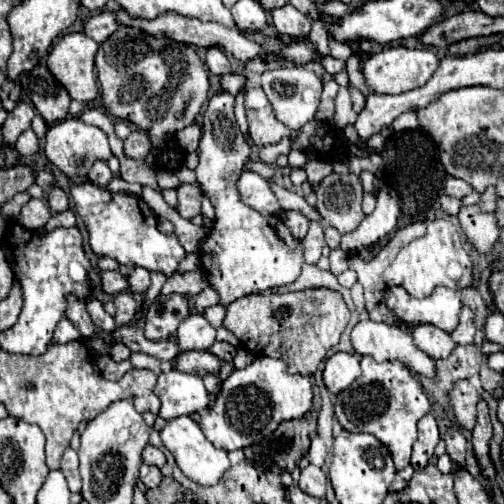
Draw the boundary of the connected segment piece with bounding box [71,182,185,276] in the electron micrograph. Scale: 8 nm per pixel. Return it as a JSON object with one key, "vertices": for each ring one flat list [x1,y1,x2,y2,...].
{"vertices":[[91,182,73,186,71,196,77,214,85,222,91,248,97,256,111,256,119,264,143,266,147,270,159,270,167,276,177,270,179,262,185,256,185,250,177,242,175,234,167,236,157,230,157,216,143,198,119,192,101,192,101,188,91,186]]}

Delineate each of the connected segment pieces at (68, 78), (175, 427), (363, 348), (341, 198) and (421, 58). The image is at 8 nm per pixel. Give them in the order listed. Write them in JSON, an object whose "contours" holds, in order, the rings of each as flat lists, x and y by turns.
{"contours":[[[73,32,61,36,47,56,49,70,57,80,61,80,73,100,91,102,99,94,93,66,95,52,97,42,85,34]],[[179,416,175,420,169,420,163,426,163,430,159,432,159,436,161,436,163,446,175,456,177,466,183,470,183,474,189,476,197,484,203,484,203,486,217,484,221,480,221,476,225,474,225,470,229,470,229,466,231,466,231,462,227,458,227,452,215,448,205,438,205,434,201,432,201,428,189,416]],[[361,320,351,330,351,344,361,356,367,354,377,362,399,360,421,376,435,376,435,360,421,352,409,334,395,326]],[[337,174,325,176,317,190,317,210,327,226,337,228,341,234,355,230,365,218,361,210,363,186,357,174]],[[389,46,377,54,371,54,363,62,365,84,371,92,379,94,401,94,407,90,421,88,437,70,439,58,429,48,405,48,405,46]]]}

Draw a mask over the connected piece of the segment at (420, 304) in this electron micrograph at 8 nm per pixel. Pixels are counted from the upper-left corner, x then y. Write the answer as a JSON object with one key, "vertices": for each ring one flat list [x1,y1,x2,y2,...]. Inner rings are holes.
{"vertices":[[439,286,427,298,413,298,405,288,389,288,383,302,407,324,433,324,445,332,453,332,459,324,461,298,455,290]]}

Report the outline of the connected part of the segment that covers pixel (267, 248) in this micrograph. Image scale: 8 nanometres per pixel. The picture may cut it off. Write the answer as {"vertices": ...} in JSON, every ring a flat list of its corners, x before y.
{"vertices":[[219,90,211,96,209,106,203,114,203,134,197,148,199,166,195,168,197,182,215,206,217,216,215,226,205,238,199,254,209,284,219,292,223,306,229,306,241,296,265,292,273,286,293,282,299,276,303,264,301,240,291,236,283,220,277,216,261,216,257,210,245,206,239,200,235,182,239,180,243,164,249,160,251,150,235,122,233,106,235,96,225,90]]}

